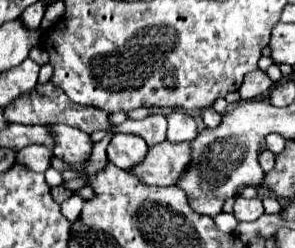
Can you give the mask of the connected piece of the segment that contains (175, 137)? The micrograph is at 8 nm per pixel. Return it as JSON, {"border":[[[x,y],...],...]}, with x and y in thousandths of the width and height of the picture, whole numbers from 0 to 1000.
{"border":[[[586,440],[566,464],[573,488],[573,520],[566,520],[566,560],[580,577],[614,577],[614,569],[647,569],[668,544],[668,496],[661,480],[614,448],[614,440]]]}

